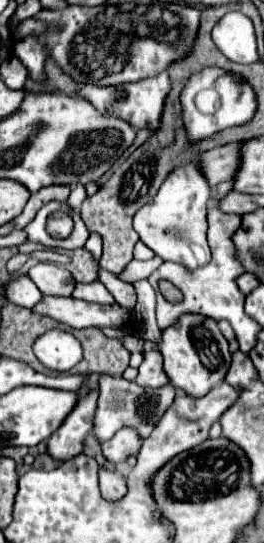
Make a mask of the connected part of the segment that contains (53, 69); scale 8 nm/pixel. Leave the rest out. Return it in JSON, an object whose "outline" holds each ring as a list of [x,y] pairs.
{"outline":[[[47,61],[47,73],[49,73],[49,83],[43,87],[41,83],[35,83],[35,81],[27,81],[25,89],[27,91],[51,91],[51,93],[57,93],[57,91],[63,91],[67,95],[81,95],[85,99],[89,99],[99,111],[105,111],[105,113],[111,113],[115,117],[123,117],[125,121],[129,121],[135,129],[139,127],[147,127],[147,129],[157,129],[157,123],[159,123],[159,113],[163,111],[163,97],[167,95],[167,89],[169,89],[169,77],[165,71],[161,71],[159,75],[155,77],[145,77],[137,83],[127,83],[127,85],[119,85],[119,87],[111,87],[111,89],[97,89],[97,87],[89,87],[89,85],[75,85],[67,75],[61,73],[61,69],[57,65],[51,65],[51,61]]]}

